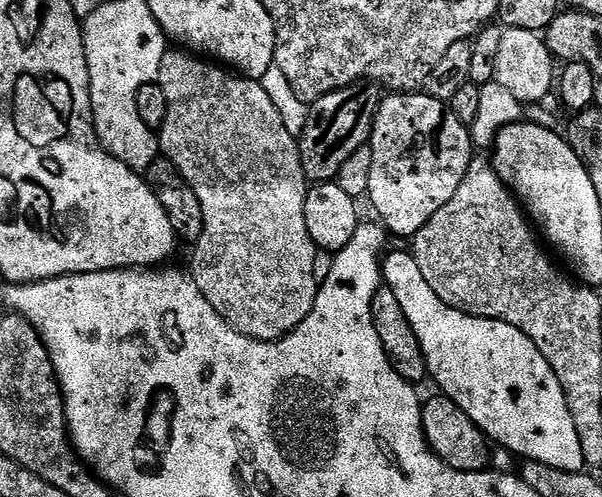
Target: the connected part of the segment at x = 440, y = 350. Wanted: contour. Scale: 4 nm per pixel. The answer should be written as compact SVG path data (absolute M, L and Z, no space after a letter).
M395 251L390 255L391 252L381 263L383 283L393 289L401 309L405 309L409 325L413 325L413 333L417 333L417 341L421 341L428 376L432 380L435 378L438 390L452 399L483 430L492 444L512 451L520 460L549 465L553 469L584 470L581 440L573 426L563 386L561 381L557 381L557 373L553 373L549 361L541 357L541 349L537 349L537 345L533 345L533 341L529 341L521 329L513 329L513 325L505 321L466 315L464 311L445 305L445 301L441 301L441 297L429 289L429 281L421 277L414 254Z

